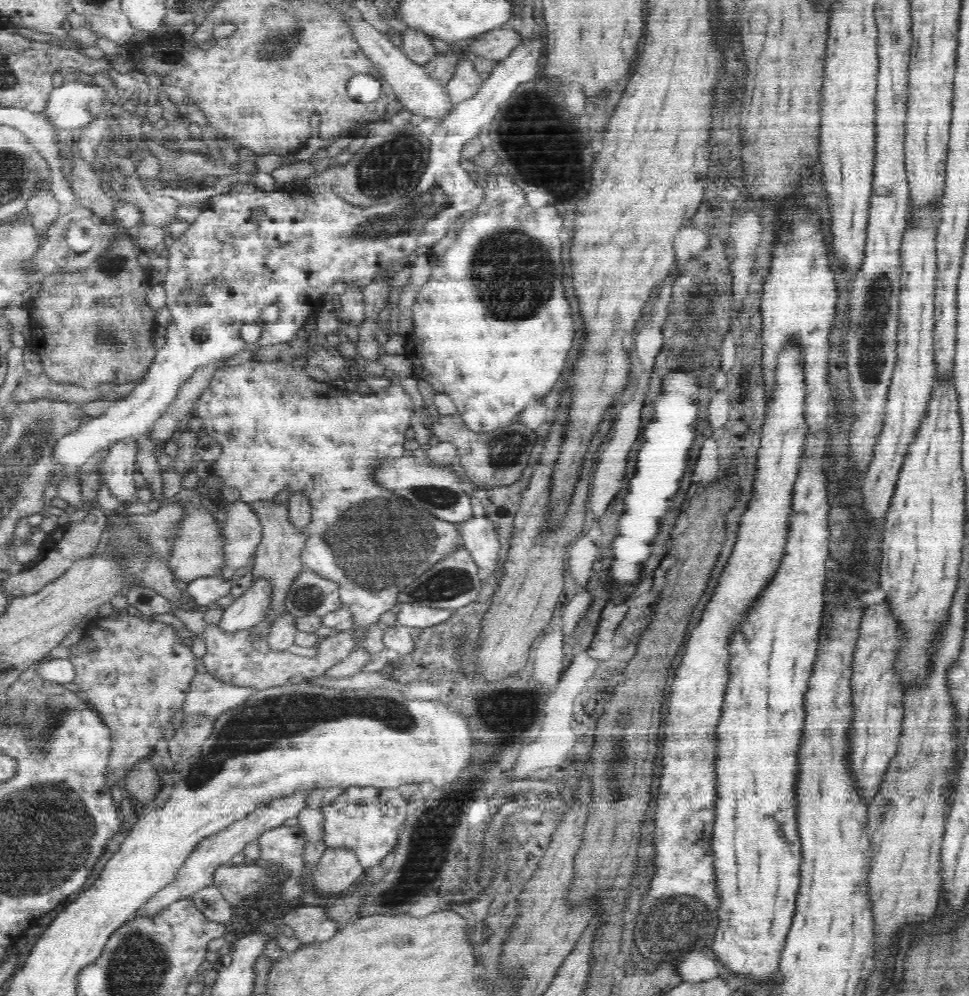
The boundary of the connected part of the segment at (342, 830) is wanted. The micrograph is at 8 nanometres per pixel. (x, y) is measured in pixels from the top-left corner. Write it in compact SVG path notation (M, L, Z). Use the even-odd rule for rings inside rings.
M352 785L339 788L338 796L320 808L324 817L323 844L328 851L352 852L364 872L379 865L390 853L400 848L400 830L405 822L404 798L397 788L375 785Z

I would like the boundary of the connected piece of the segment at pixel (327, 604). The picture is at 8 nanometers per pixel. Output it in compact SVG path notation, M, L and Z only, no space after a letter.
M306 568L294 576L284 600L286 609L296 618L307 615L324 617L342 604L339 584Z

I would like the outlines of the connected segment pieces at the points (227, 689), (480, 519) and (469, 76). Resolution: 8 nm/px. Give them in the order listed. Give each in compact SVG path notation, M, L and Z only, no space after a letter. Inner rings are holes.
M207 672L197 673L182 705L182 714L184 718L202 714L217 717L230 706L240 704L252 691L222 684Z
M486 514L471 515L454 525L463 545L471 552L474 562L480 567L482 575L494 571L500 561L500 541L494 521Z
M471 61L460 63L456 67L453 79L447 84L445 90L450 101L450 106L472 98L482 86L482 83L482 78L474 69Z

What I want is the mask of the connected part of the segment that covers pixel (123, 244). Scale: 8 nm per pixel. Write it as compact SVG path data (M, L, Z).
M131 233L120 235L117 241L110 246L110 248L92 264L90 268L86 270L79 270L73 273L58 273L49 276L45 281L42 281L42 292L34 297L30 310L30 318L33 323L33 335L31 338L31 344L33 345L34 352L38 354L41 359L42 367L44 368L45 376L54 381L60 381L60 383L74 383L82 386L96 386L96 384L112 381L116 379L116 383L124 384L134 381L139 376L145 376L149 371L149 367L152 365L153 356L155 354L155 345L152 340L152 333L156 326L156 317L154 309L152 309L148 303L146 303L146 287L149 286L148 277L140 265L137 263L137 257L141 254L140 249L135 248L135 244L132 239Z

